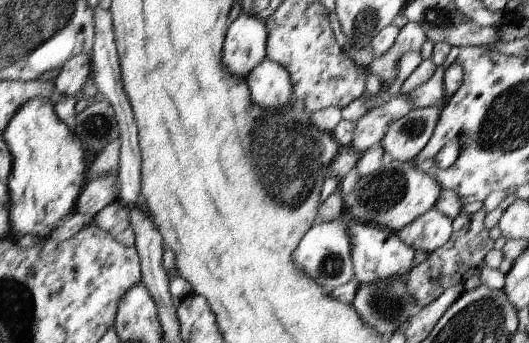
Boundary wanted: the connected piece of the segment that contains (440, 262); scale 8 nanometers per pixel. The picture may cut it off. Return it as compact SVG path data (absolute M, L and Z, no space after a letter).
M484 207L473 214L458 214L453 221L452 235L449 240L430 253L423 263L409 271L406 283L408 283L409 293L416 299L418 306L426 307L450 286L463 284L472 275L480 275L483 267L486 266L484 257L494 247L494 240L490 238L489 229L484 225L486 214Z

